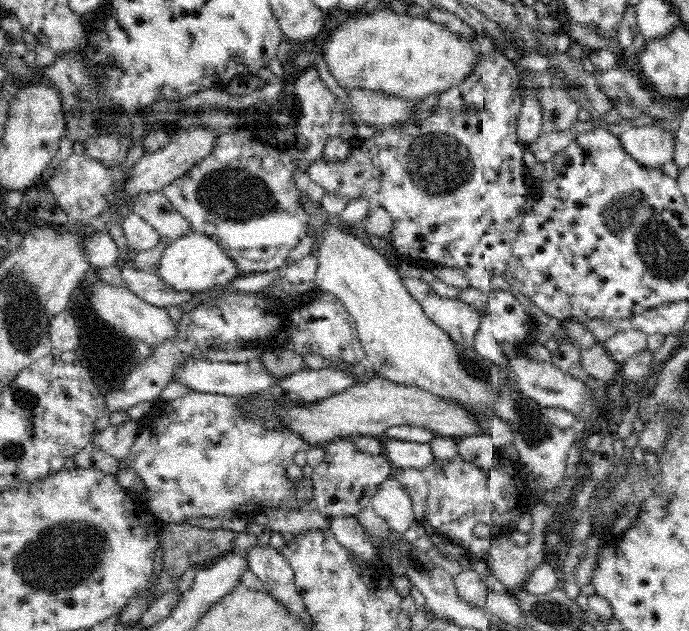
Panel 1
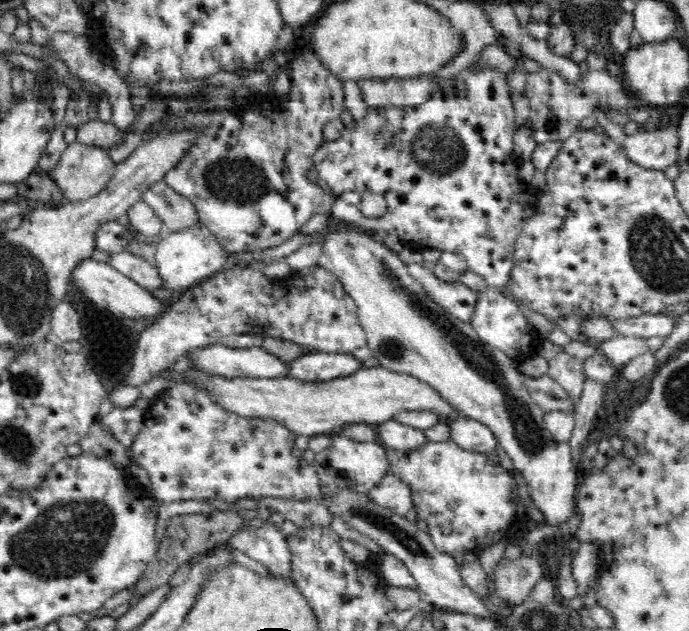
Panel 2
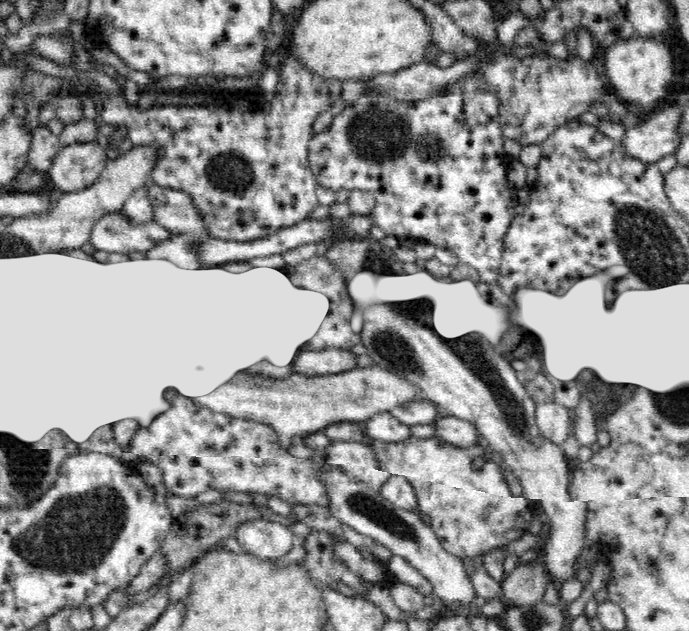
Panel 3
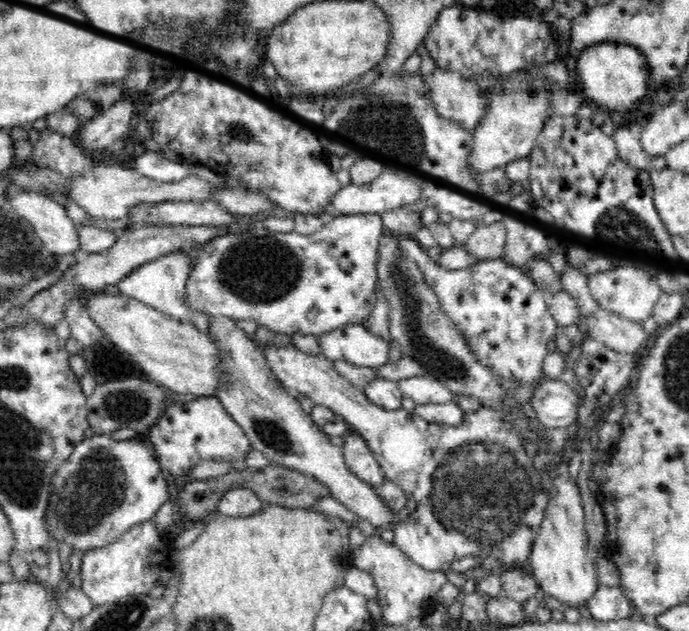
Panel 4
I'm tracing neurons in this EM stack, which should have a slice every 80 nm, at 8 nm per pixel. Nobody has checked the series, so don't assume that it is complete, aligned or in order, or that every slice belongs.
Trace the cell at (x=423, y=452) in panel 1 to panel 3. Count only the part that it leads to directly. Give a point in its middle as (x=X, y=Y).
(x=384, y=428)

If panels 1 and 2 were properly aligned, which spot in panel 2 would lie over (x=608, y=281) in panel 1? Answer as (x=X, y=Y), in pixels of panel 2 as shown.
(x=608, y=292)

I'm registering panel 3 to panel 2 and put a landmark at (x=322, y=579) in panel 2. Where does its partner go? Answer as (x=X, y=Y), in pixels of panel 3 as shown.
(x=329, y=579)

